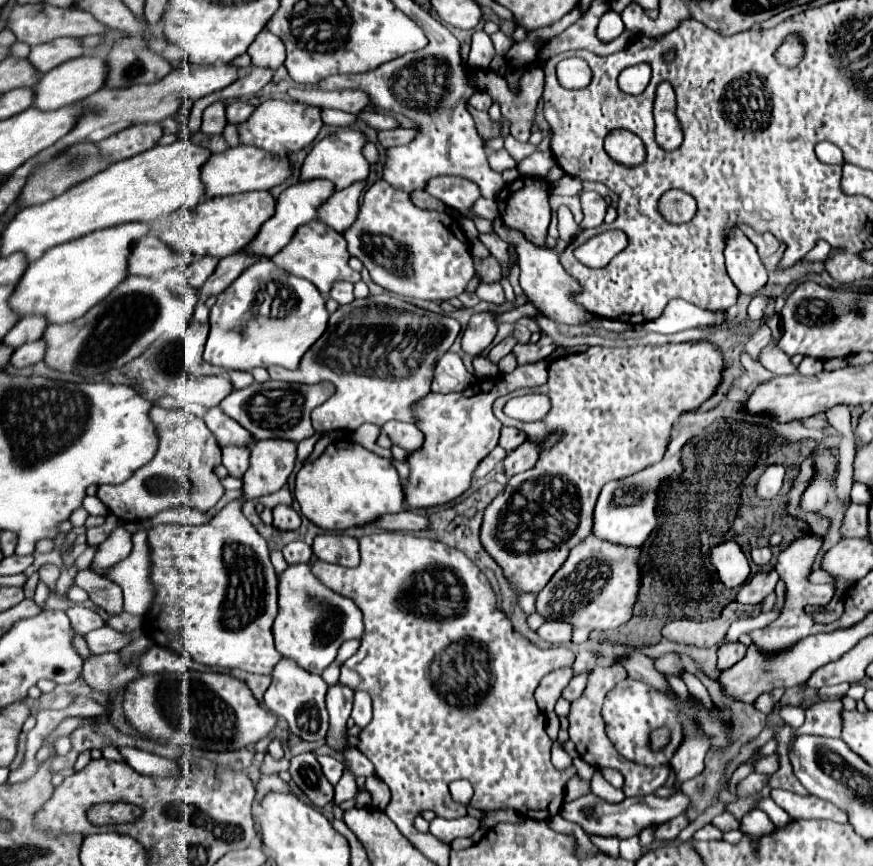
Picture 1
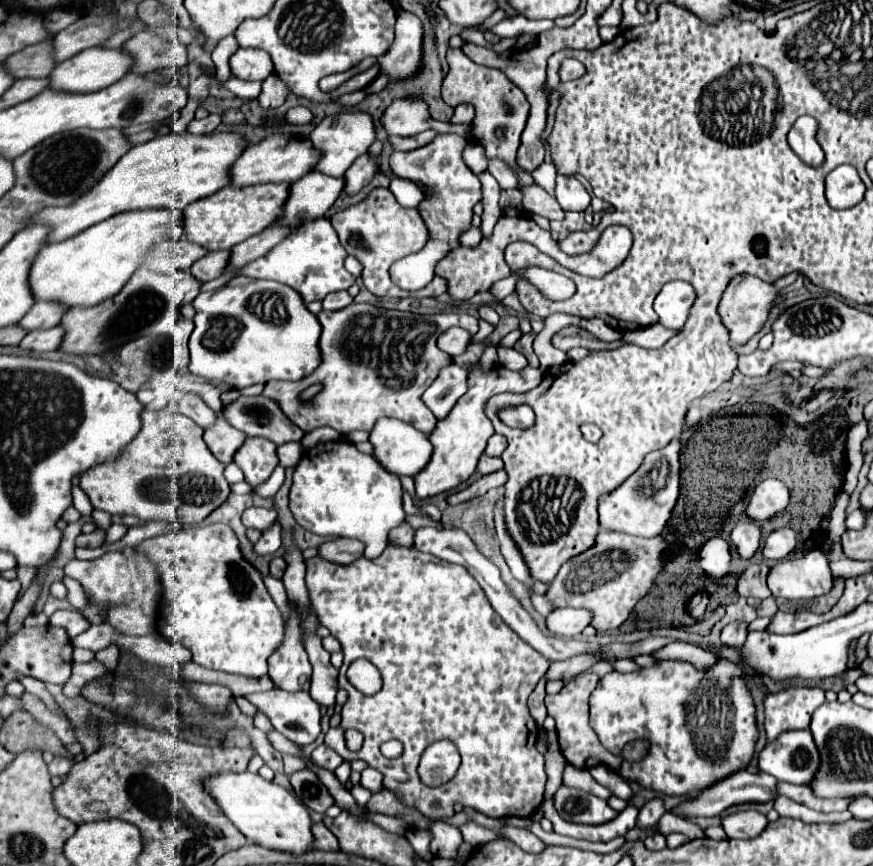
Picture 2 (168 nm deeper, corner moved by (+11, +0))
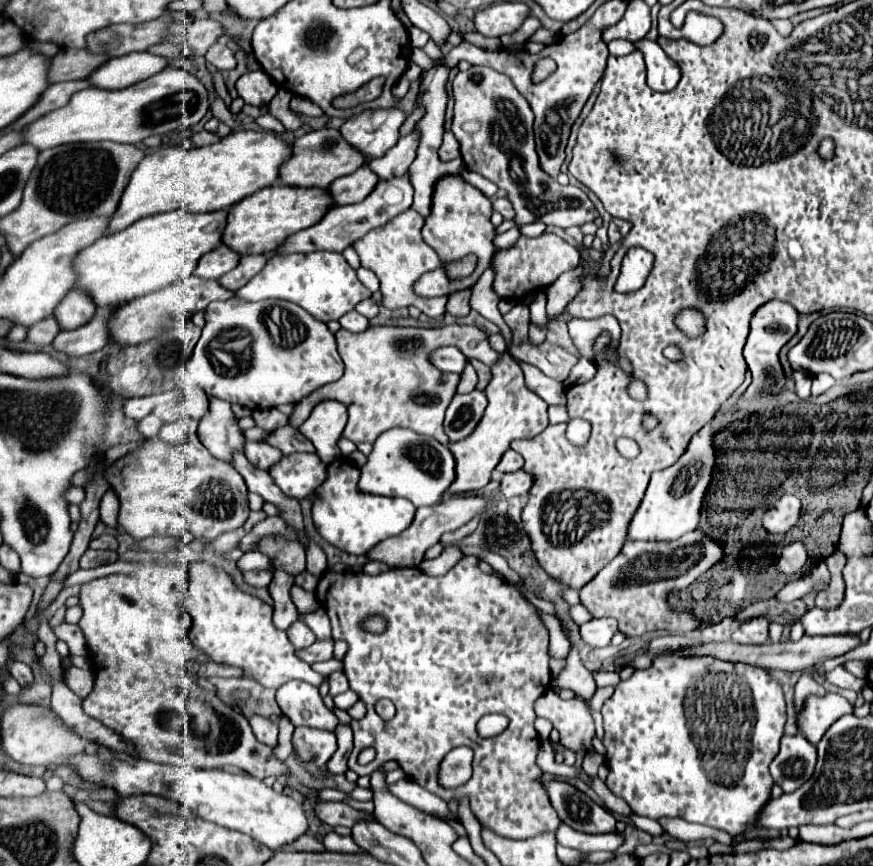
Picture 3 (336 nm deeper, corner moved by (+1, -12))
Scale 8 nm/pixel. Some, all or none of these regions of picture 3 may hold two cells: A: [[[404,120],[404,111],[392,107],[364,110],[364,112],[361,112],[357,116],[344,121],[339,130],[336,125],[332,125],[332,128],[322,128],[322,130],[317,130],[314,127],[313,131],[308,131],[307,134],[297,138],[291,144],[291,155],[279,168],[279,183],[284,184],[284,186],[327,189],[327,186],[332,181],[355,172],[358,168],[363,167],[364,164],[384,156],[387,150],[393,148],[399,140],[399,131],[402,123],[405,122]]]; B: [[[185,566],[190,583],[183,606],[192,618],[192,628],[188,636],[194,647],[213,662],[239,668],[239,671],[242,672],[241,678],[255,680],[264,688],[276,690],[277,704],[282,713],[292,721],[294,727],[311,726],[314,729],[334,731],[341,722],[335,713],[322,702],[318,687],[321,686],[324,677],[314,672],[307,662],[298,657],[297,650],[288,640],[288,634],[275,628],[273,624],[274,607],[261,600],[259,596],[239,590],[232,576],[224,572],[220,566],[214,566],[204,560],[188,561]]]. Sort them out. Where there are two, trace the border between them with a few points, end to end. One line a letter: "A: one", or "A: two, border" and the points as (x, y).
A: two, border (339, 130), (339, 134), (362, 156), (365, 163)
B: two, border (317, 687), (307, 681), (293, 678), (285, 681), (275, 689)

